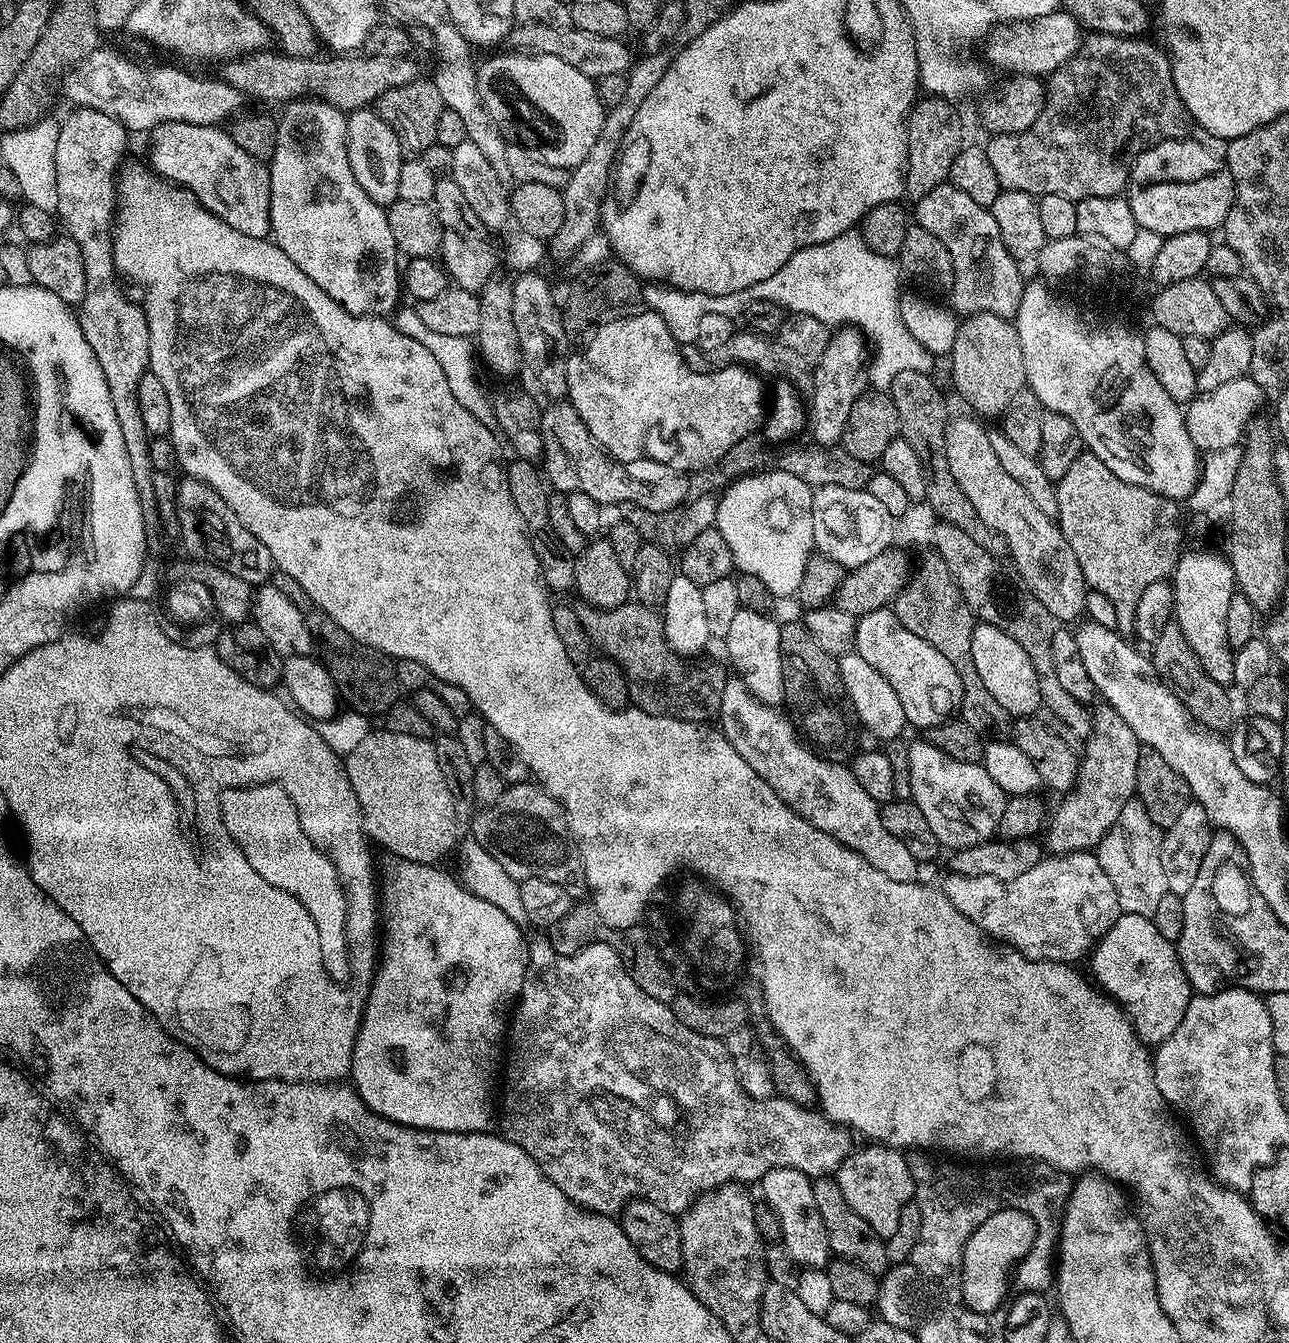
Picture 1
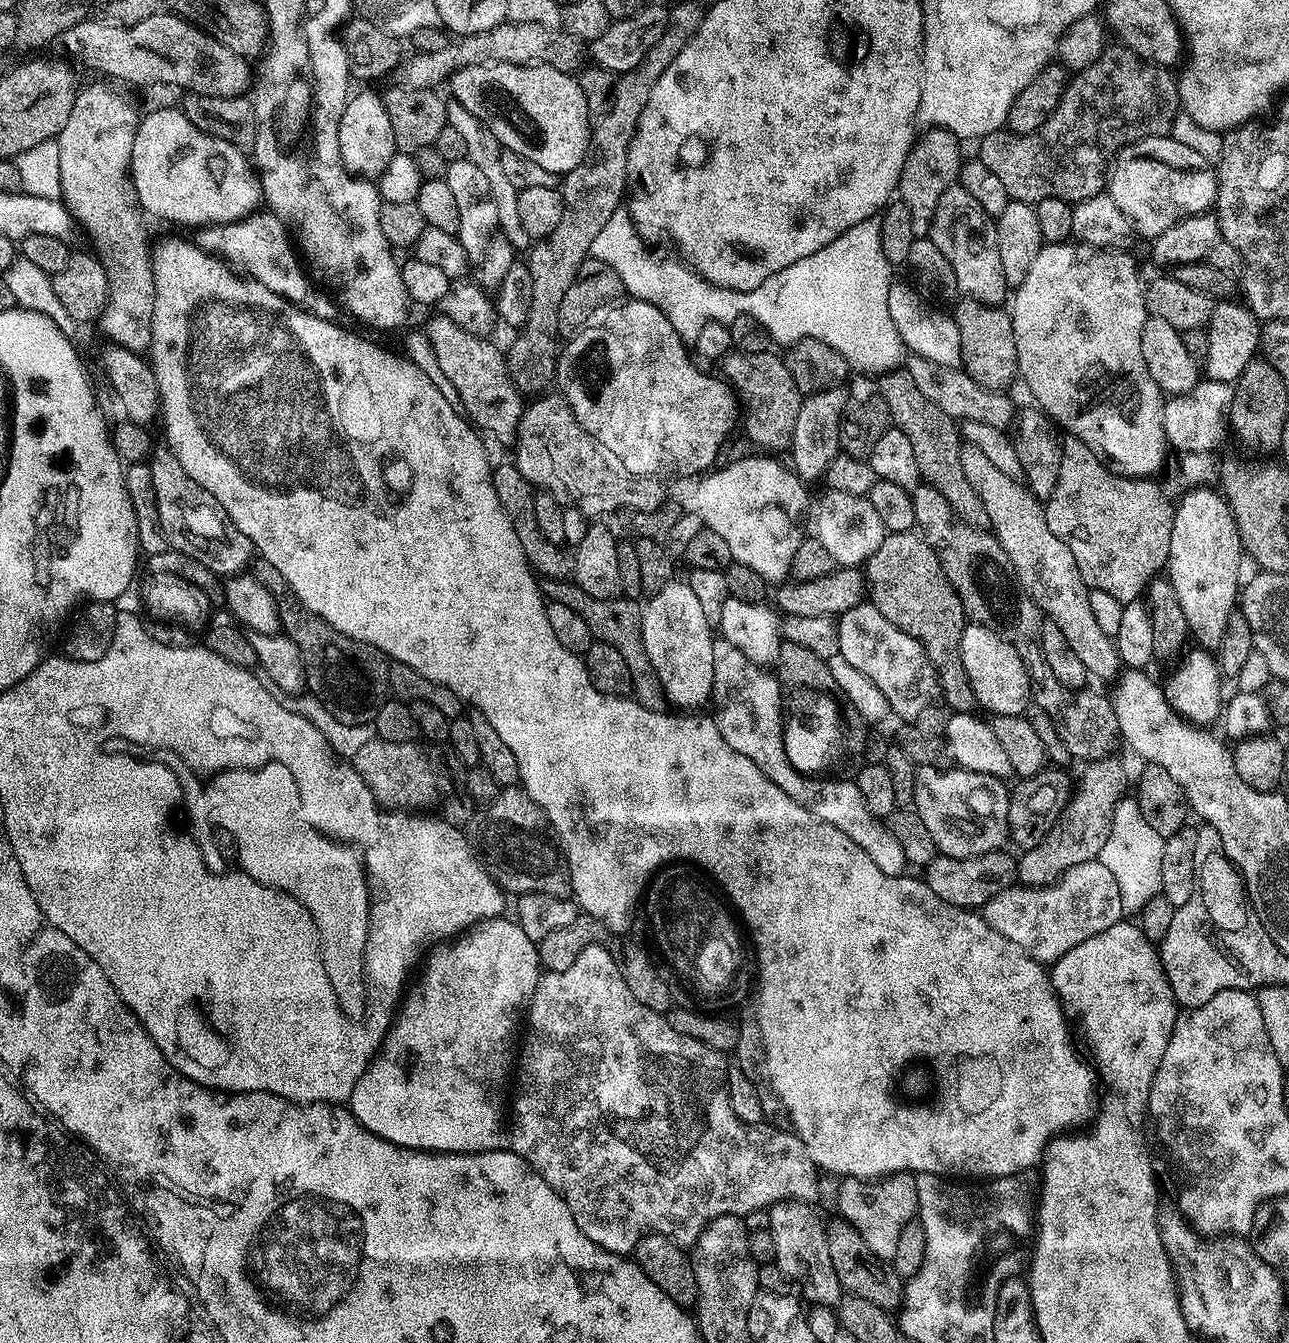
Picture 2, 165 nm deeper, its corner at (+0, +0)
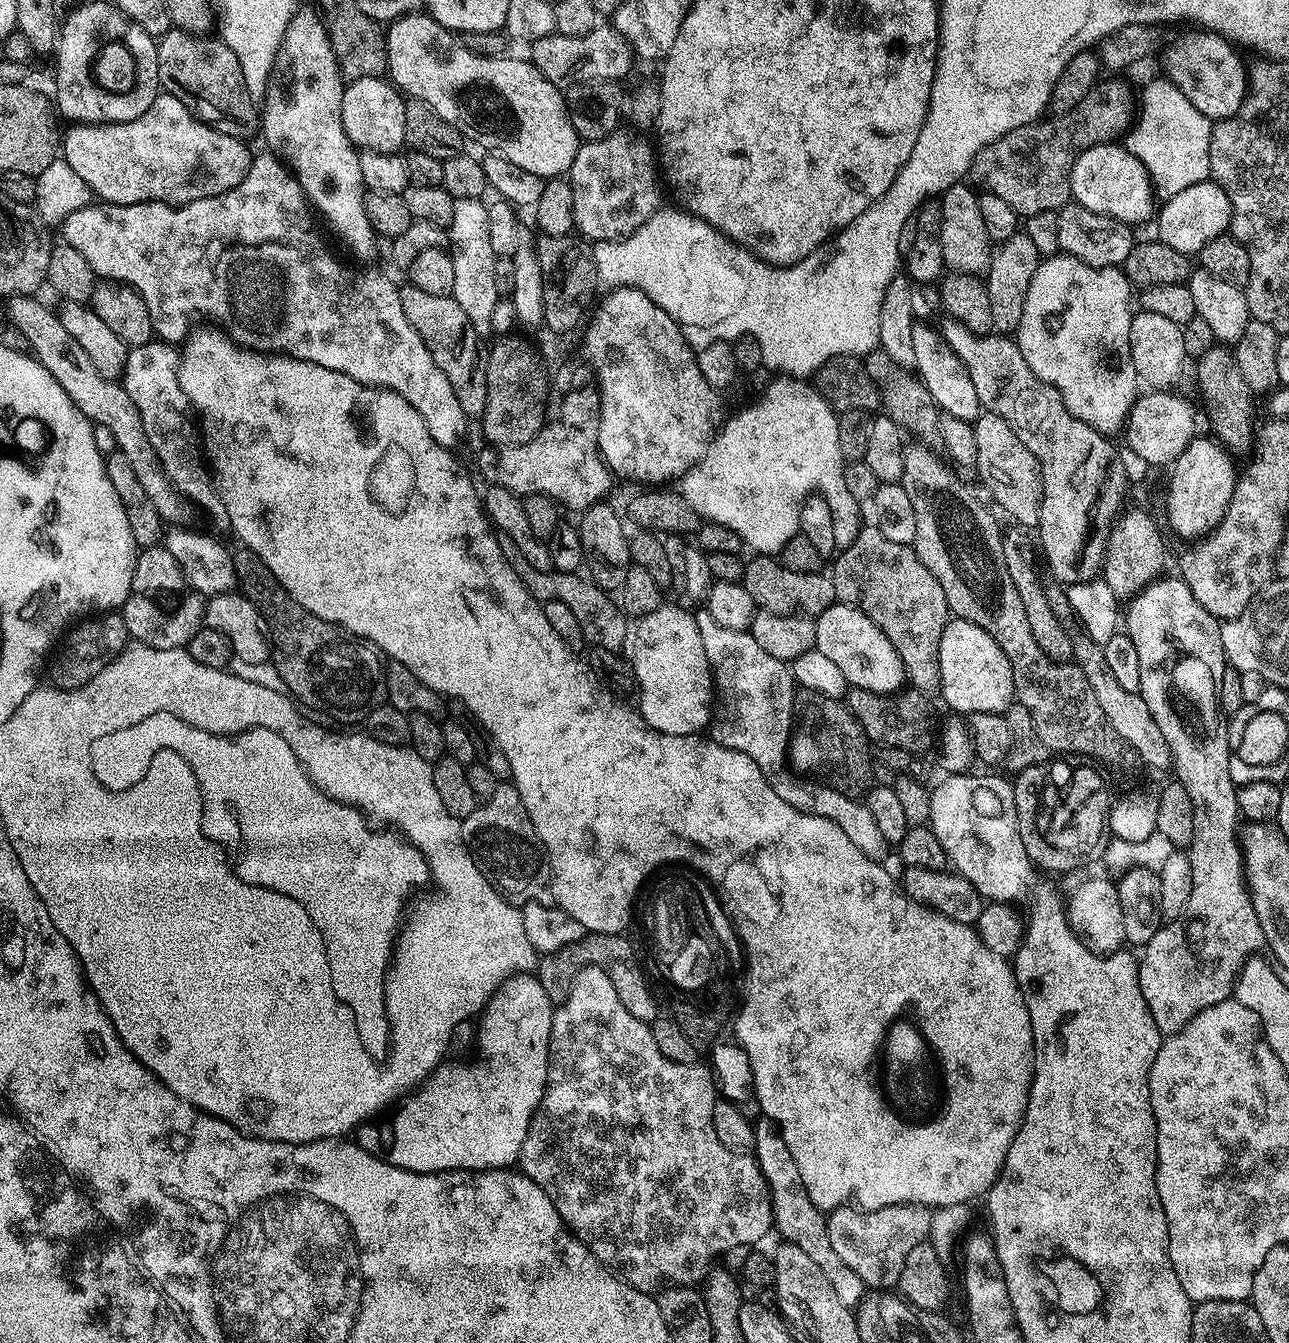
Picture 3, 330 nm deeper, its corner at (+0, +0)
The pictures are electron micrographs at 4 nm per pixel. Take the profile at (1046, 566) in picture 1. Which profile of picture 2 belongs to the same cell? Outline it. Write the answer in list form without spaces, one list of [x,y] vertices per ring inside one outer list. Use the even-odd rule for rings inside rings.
[[[963,445],[962,466],[966,478],[974,490],[978,490],[978,498],[982,498],[990,531],[1002,550],[1006,550],[1006,558],[1010,558],[1014,574],[1026,594],[1040,607],[1041,613],[1062,630],[1066,642],[1070,642],[1074,654],[1078,654],[1082,666],[1086,666],[1089,677],[1115,681],[1121,675],[1122,665],[1113,637],[1107,636],[1094,619],[1088,597],[1090,589],[1078,574],[1070,546],[1066,546],[1058,534],[1050,534],[1044,504],[1017,477],[1002,474],[1002,470],[998,470],[998,466],[991,464],[974,446]]]

